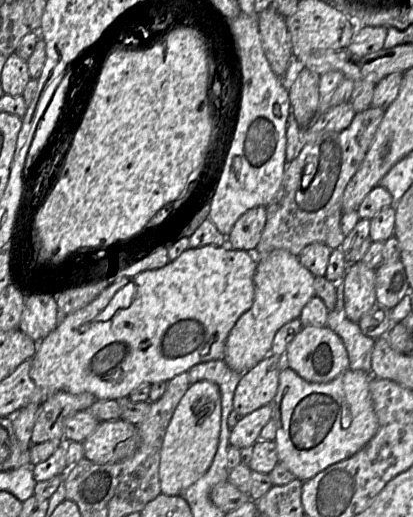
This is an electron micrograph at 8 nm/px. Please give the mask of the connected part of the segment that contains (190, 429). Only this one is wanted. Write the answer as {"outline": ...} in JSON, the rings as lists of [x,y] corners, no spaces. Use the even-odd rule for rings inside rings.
{"outline":[[[209,381],[191,384],[178,403],[163,439],[159,478],[161,493],[181,495],[209,469],[219,444],[221,429],[221,395],[219,387]]]}

